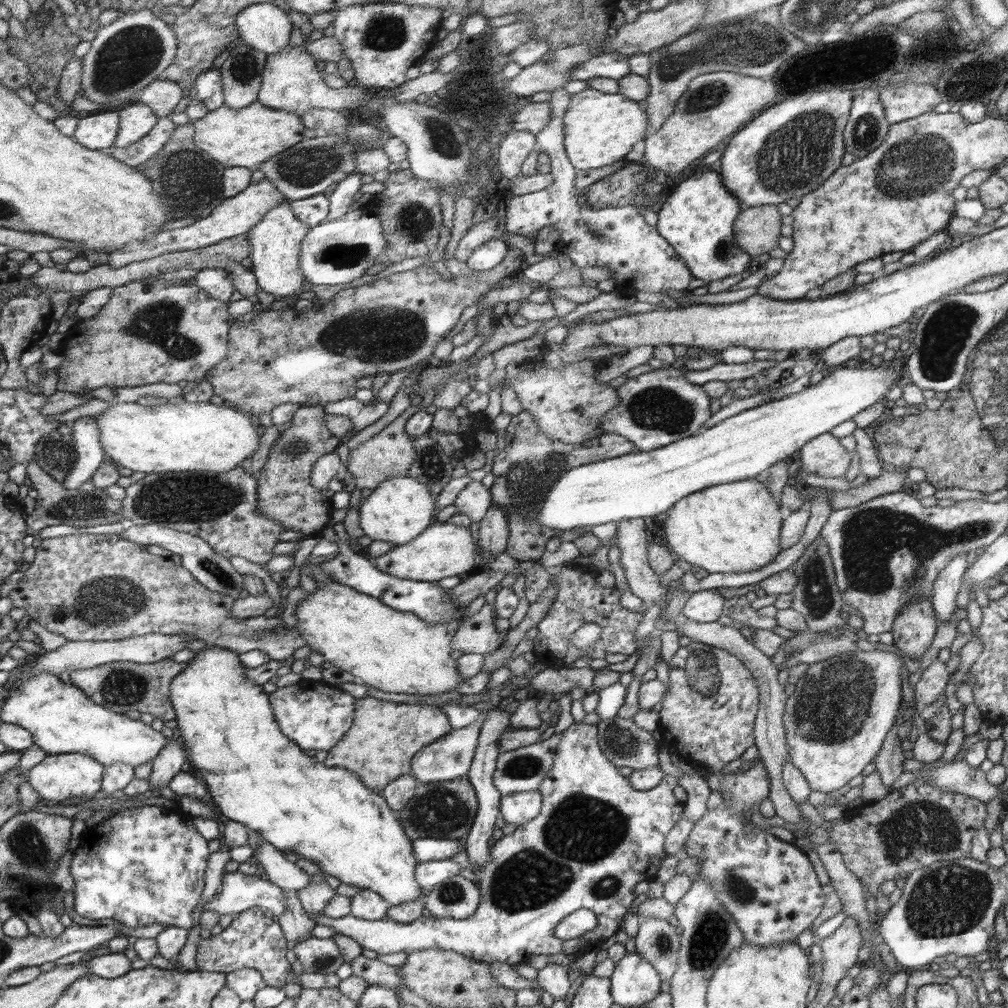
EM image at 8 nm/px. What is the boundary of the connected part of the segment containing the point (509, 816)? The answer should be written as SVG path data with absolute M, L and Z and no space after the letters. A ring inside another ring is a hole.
M539 789L502 795L499 809L505 822L516 827L536 818L541 812L542 793Z

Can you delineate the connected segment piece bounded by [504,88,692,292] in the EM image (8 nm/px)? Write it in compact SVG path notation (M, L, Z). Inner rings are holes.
M565 88L552 91L552 97L548 104L552 106L552 118L550 123L537 135L537 145L541 152L544 152L551 161L551 174L553 184L540 192L531 192L525 196L516 196L504 206L504 226L512 234L520 234L532 238L536 236L544 226L553 225L560 232L560 240L566 246L566 256L570 258L574 265L579 268L588 266L599 266L612 271L612 279L617 284L629 286L636 291L660 292L660 290L685 291L692 280L691 270L685 264L685 260L678 255L673 245L657 231L657 227L652 228L644 222L643 214L638 214L636 207L630 205L623 208L607 207L602 209L591 208L588 204L578 205L578 194L575 189L577 169L569 160L565 152L565 128L564 116L568 106L570 106L572 95Z

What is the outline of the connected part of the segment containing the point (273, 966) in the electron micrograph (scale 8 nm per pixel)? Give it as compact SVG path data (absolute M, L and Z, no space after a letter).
M254 907L238 913L220 934L199 940L196 966L206 972L226 974L242 968L253 968L260 971L266 985L280 988L286 985L286 978L290 974L286 950L286 935L281 924L273 918L266 918L262 910Z

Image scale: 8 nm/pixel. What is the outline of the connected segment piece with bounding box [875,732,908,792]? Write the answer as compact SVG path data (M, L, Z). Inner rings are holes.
M889 732L889 736L882 746L883 748L875 761L876 772L880 774L882 782L891 792L892 784L903 773L902 764L908 754L904 753L901 748L902 740L900 740L896 732Z

